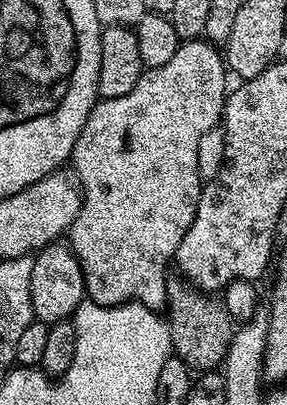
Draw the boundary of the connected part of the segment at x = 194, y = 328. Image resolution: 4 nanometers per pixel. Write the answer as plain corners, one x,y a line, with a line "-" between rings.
182,278
167,280
167,306
171,329
171,346
174,354
187,362
192,369
215,369
227,357
231,344
233,321
218,294
208,293
194,283

